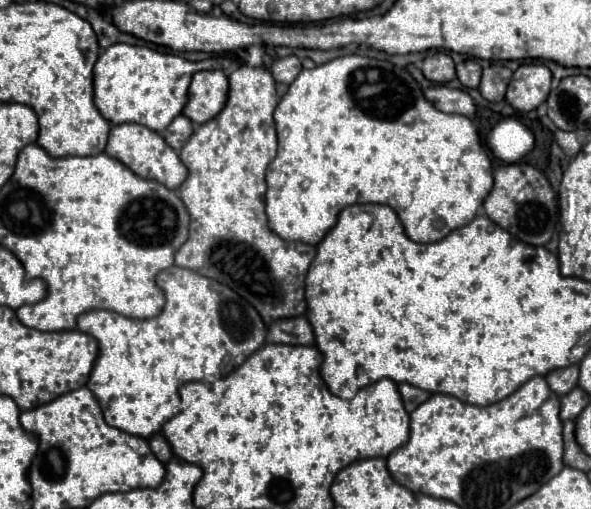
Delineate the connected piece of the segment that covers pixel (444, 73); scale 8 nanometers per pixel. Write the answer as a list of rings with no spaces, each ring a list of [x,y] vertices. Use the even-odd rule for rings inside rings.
[[[435,53],[423,61],[423,75],[433,83],[449,83],[455,77],[455,63],[447,53]]]

